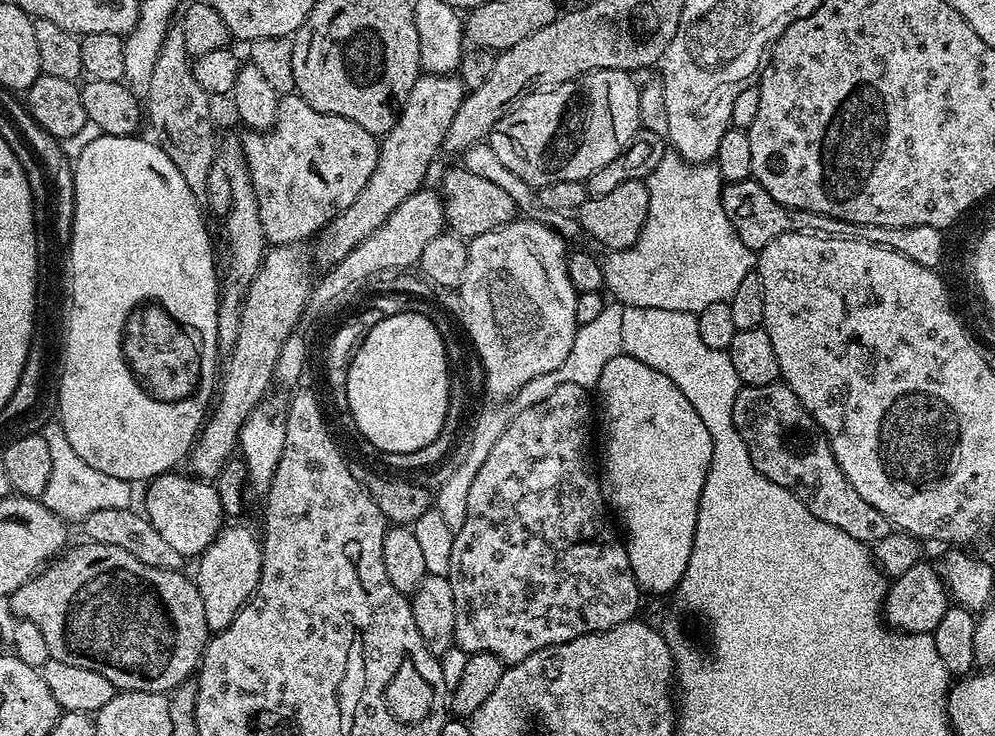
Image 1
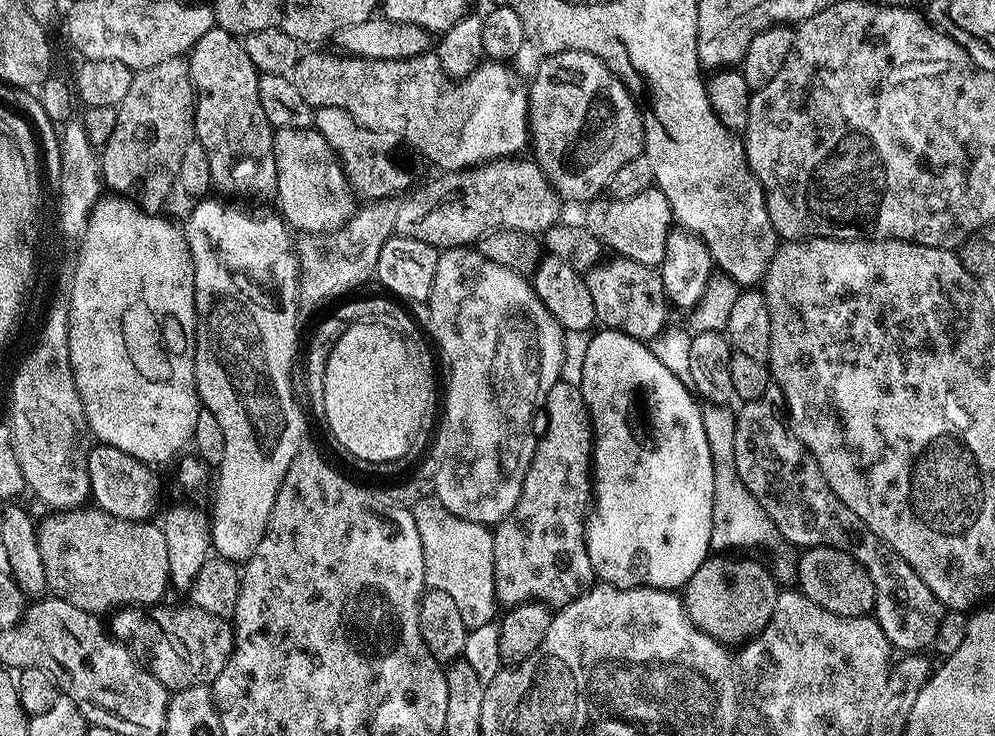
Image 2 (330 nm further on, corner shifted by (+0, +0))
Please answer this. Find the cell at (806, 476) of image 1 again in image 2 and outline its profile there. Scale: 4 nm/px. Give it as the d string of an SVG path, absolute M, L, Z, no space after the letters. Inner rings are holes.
M773 386L766 390L766 394L762 394L762 398L745 400L739 407L734 430L734 460L746 490L750 490L754 498L758 498L762 510L766 510L766 514L774 522L777 533L781 537L785 536L790 543L797 544L800 550L837 548L849 552L868 571L875 584L874 618L882 626L893 649L900 651L901 648L904 652L916 654L924 650L927 644L928 647L935 645L936 635L942 626L946 611L944 605L938 602L938 598L934 598L930 586L926 586L926 582L918 578L915 570L893 548L883 544L878 534L874 534L874 530L870 530L870 526L866 526L866 522L862 522L862 518L858 518L858 514L854 514L854 510L850 510L850 506L846 506L846 502L842 502L838 494L834 494L830 482L822 474L808 447L792 432L792 425L788 423L786 398L782 390Z

